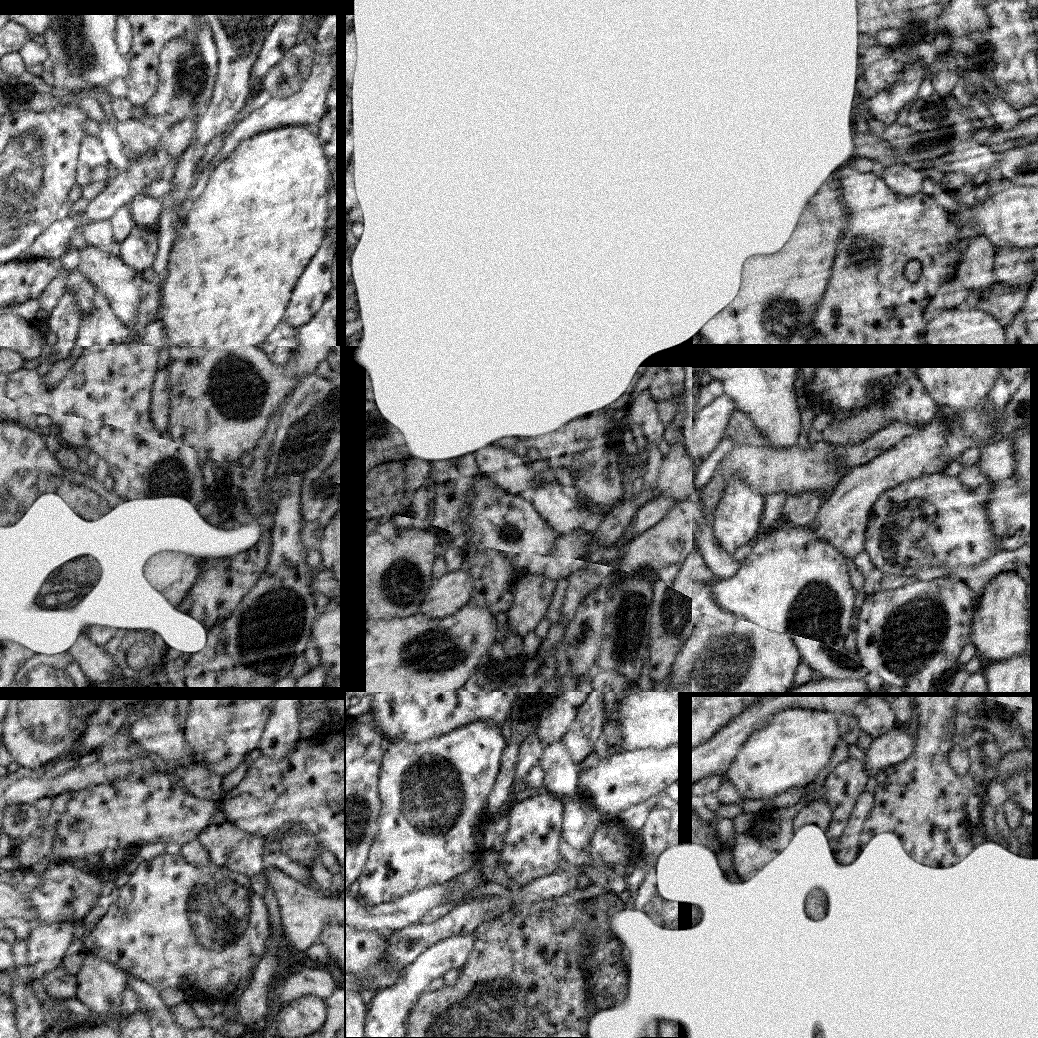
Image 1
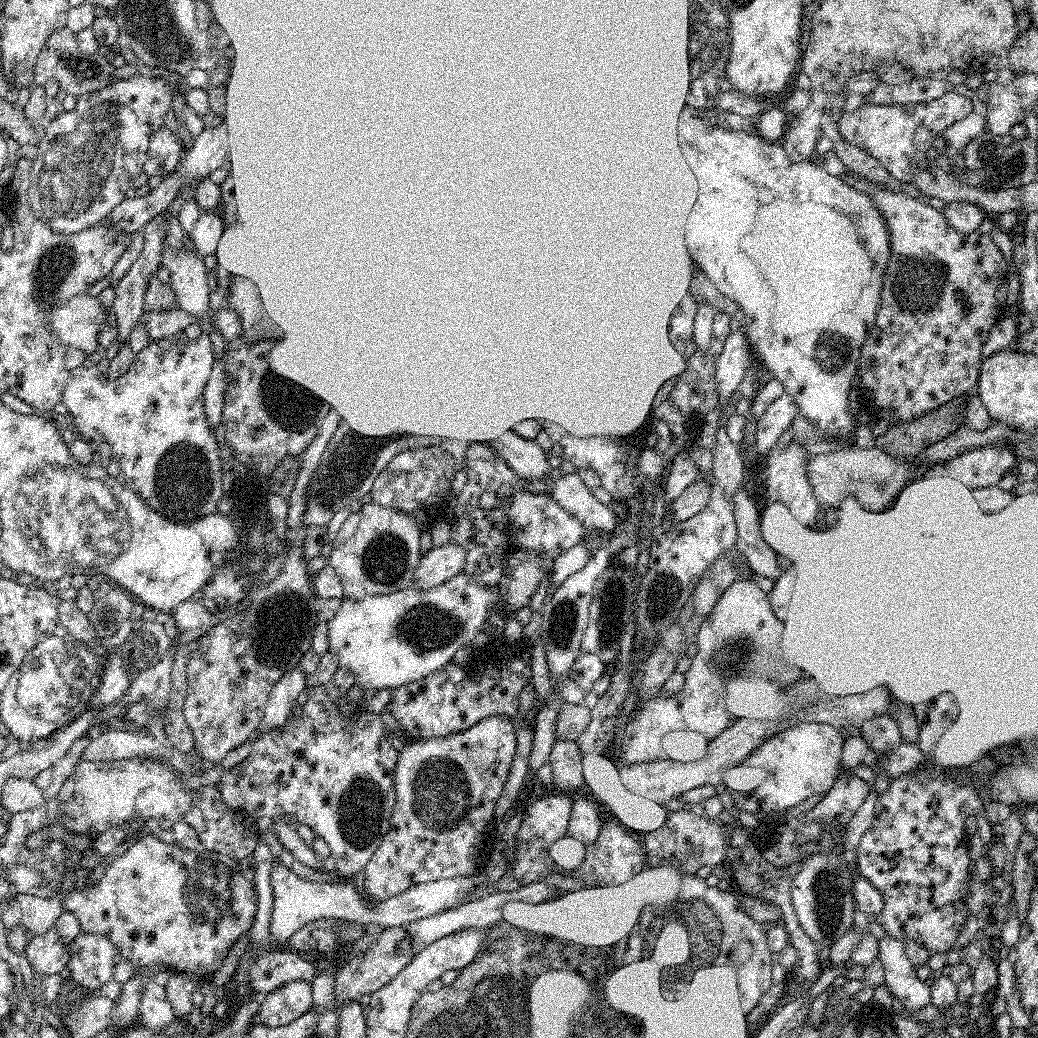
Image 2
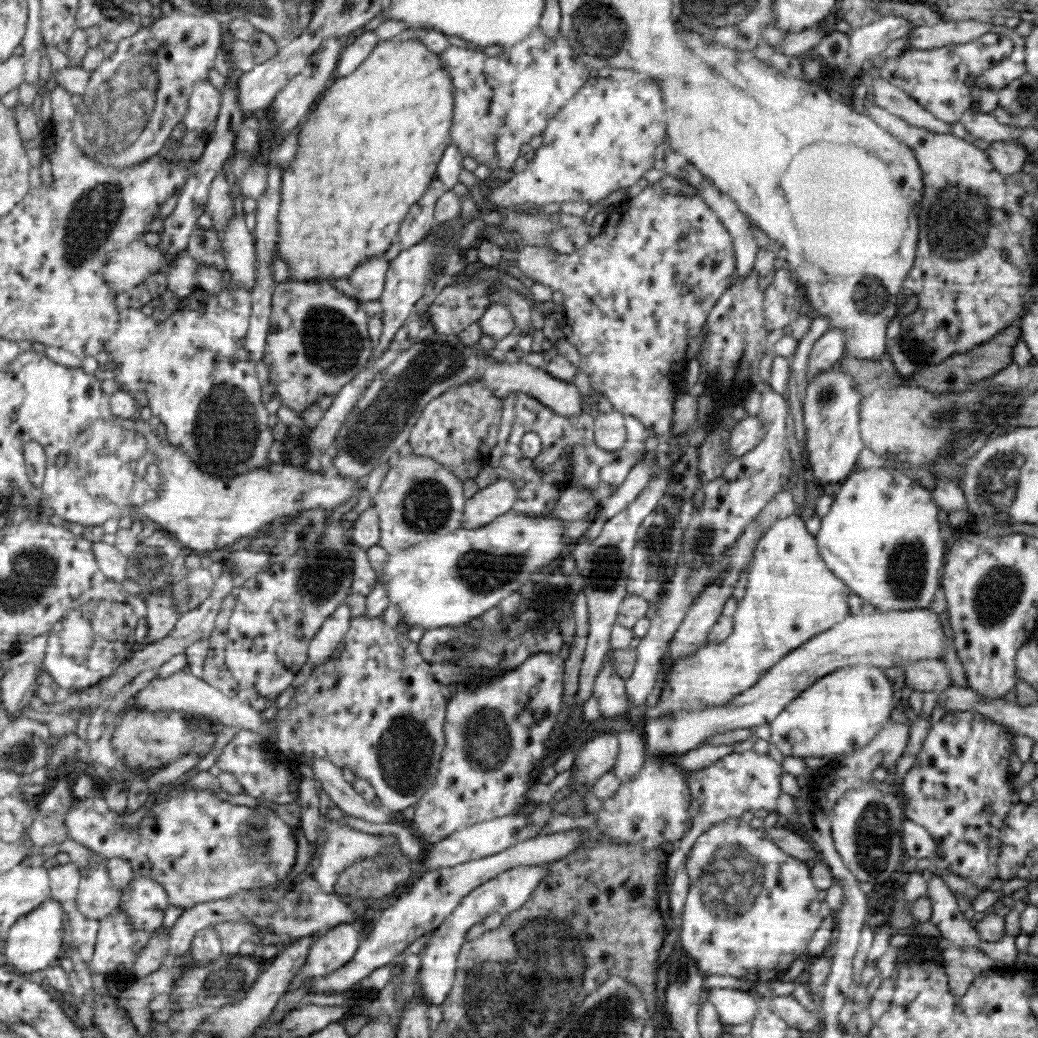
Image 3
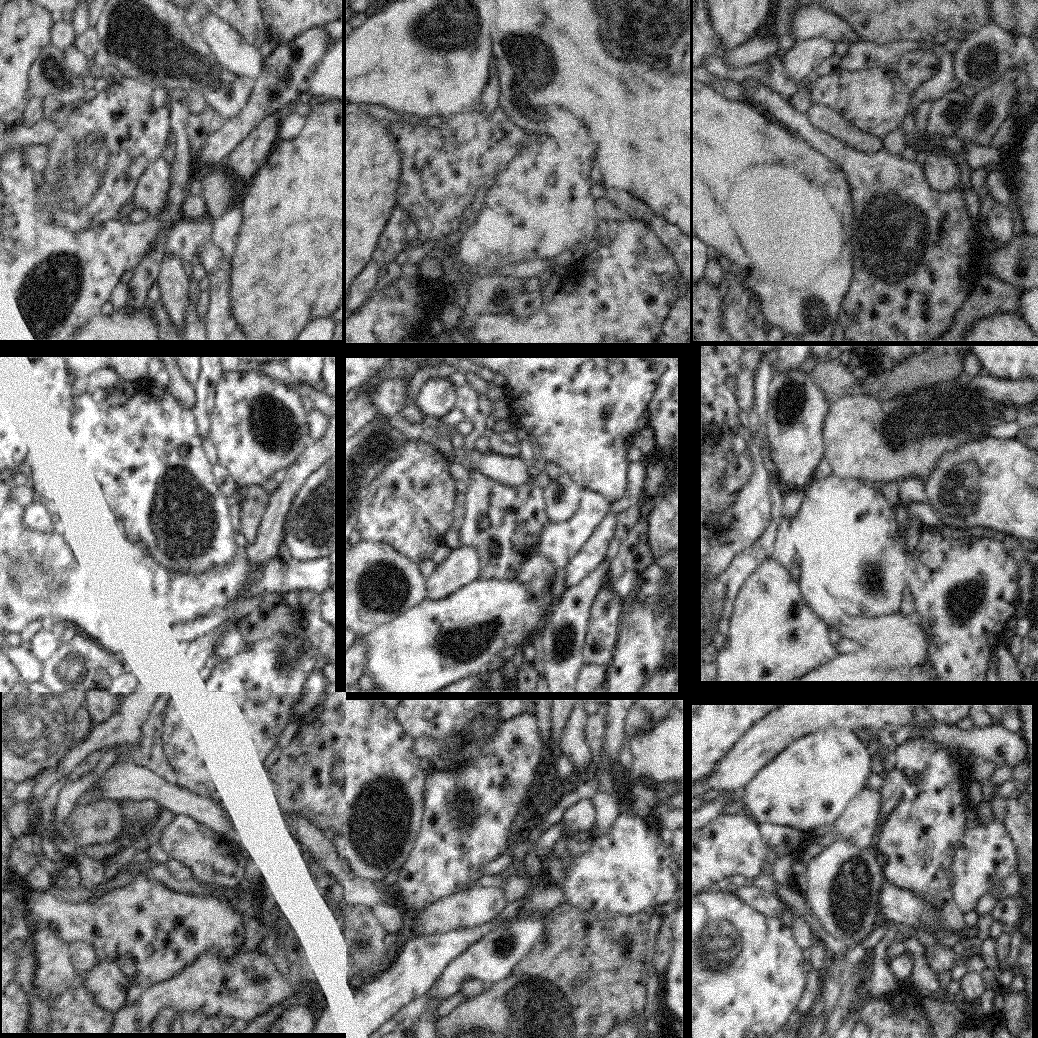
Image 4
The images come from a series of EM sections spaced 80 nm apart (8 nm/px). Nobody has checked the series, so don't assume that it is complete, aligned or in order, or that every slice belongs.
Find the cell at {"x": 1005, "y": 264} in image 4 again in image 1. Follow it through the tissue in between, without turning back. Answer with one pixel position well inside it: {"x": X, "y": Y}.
{"x": 1013, "y": 266}

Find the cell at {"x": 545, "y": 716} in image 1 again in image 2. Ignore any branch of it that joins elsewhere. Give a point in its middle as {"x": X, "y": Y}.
{"x": 574, "y": 720}

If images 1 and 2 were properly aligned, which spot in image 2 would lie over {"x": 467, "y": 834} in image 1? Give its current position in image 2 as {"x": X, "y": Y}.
{"x": 469, "y": 836}

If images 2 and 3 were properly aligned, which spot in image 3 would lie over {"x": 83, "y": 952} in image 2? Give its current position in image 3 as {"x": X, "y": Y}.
{"x": 125, "y": 899}

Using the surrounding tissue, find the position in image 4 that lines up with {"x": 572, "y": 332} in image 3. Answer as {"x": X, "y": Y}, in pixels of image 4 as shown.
{"x": 515, "y": 407}

